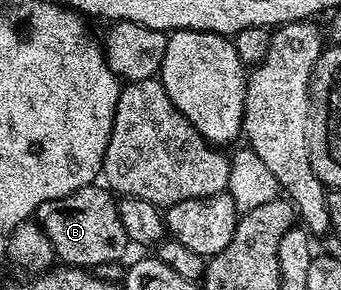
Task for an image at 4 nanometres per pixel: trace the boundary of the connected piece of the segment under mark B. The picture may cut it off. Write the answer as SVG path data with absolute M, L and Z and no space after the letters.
M103 185L82 187L63 199L45 201L35 211L34 218L48 235L56 260L68 267L94 269L105 261L120 261L129 248L116 196Z

